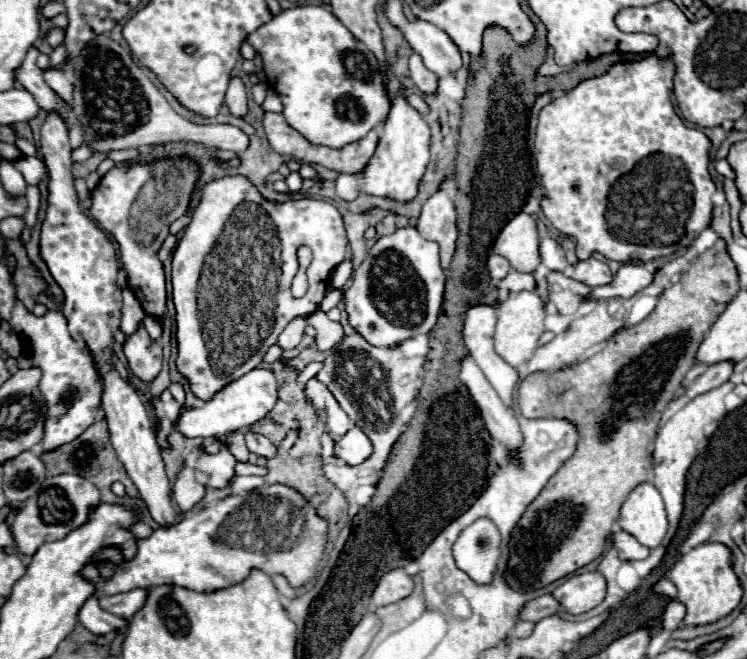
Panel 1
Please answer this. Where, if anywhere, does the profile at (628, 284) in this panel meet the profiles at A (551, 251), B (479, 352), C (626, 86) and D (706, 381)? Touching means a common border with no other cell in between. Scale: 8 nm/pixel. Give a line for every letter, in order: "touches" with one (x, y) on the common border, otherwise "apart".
A: apart
B: apart
C: touches (631, 262)
D: apart

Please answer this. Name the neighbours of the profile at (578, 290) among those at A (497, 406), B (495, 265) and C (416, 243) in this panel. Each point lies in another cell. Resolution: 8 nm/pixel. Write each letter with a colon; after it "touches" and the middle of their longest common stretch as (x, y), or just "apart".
A: apart
B: apart
C: apart

